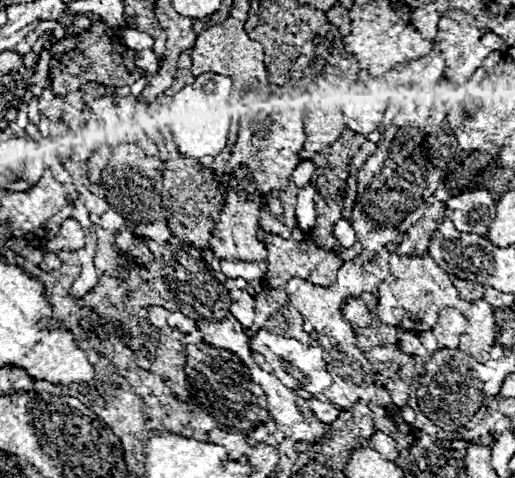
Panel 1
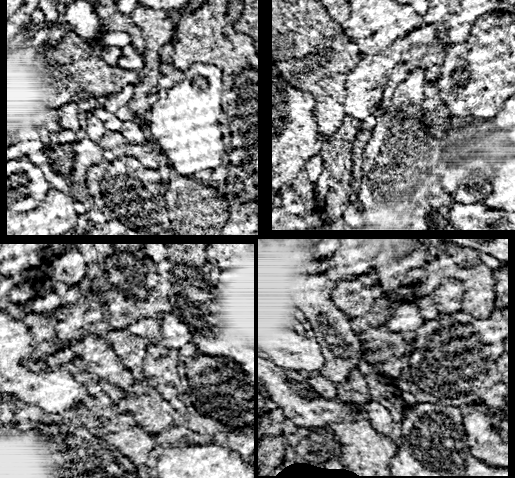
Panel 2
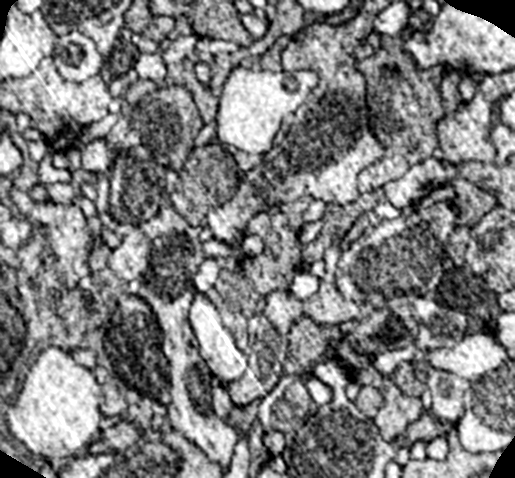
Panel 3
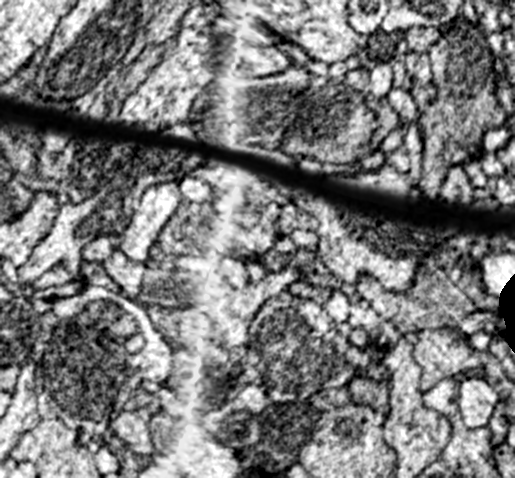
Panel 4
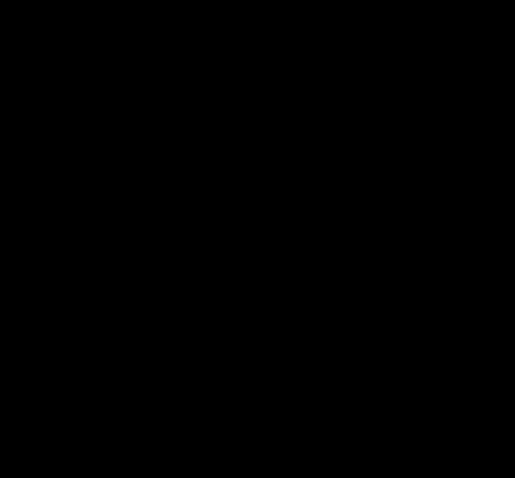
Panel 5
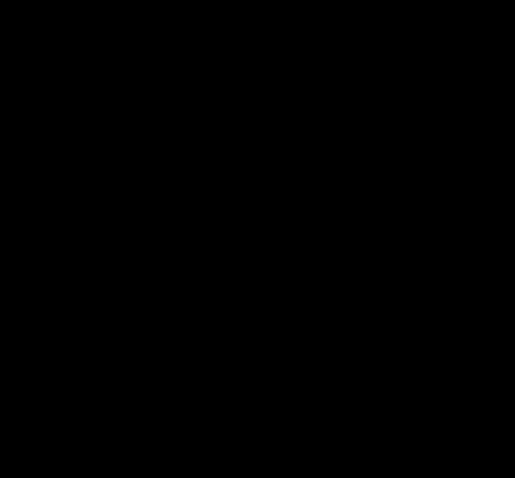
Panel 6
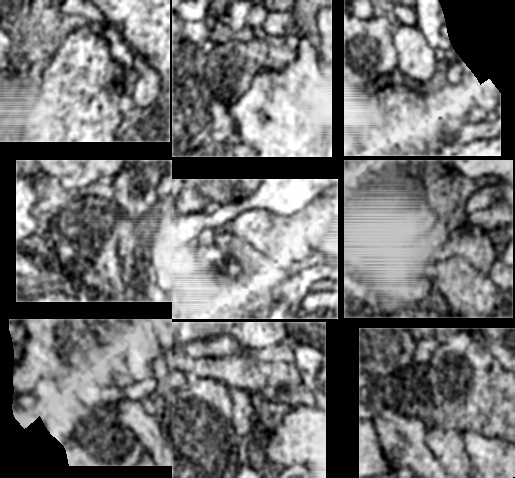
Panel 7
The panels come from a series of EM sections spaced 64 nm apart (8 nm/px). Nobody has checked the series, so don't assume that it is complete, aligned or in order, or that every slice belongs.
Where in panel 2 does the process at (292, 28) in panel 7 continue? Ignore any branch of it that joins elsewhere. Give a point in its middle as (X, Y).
(96, 129)

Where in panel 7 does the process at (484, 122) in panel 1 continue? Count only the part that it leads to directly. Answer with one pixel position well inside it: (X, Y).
(468, 388)

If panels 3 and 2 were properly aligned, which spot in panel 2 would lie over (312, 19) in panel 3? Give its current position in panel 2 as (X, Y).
(171, 20)

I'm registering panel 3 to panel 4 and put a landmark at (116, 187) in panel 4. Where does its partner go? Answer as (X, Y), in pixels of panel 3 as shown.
(173, 355)

